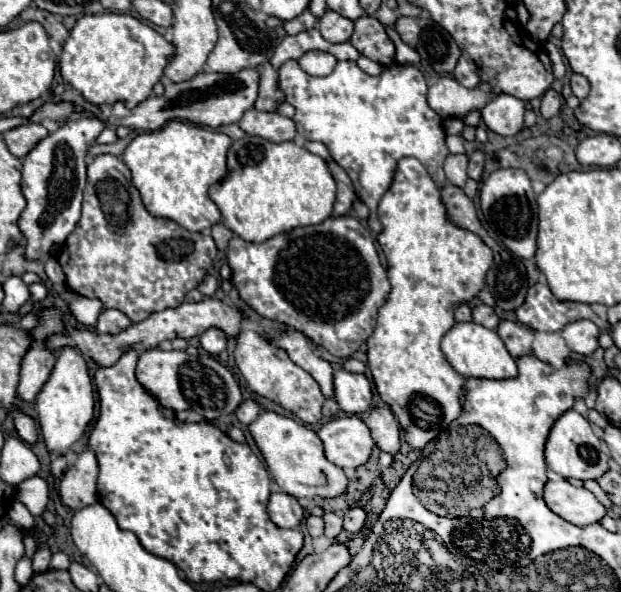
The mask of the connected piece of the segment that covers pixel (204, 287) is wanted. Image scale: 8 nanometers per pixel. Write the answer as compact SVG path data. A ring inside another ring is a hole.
M206 275L206 277L204 277L204 281L198 285L198 289L200 289L200 293L202 293L202 295L212 297L212 295L216 293L216 289L218 289L218 281L216 281L216 277Z

